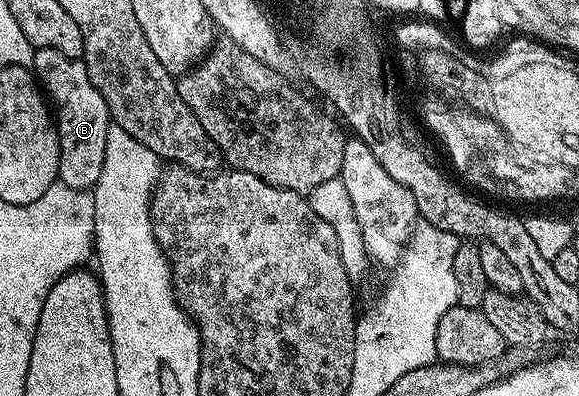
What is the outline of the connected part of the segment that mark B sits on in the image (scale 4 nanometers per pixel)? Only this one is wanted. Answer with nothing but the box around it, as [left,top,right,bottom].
[31,49,111,191]

